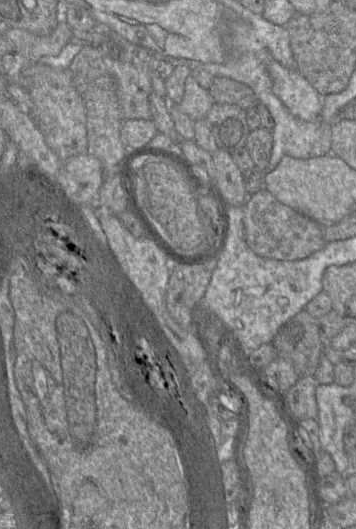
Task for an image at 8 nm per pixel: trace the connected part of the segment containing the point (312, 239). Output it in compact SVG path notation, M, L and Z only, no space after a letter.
M266 188L249 196L243 207L246 243L260 257L282 261L301 260L327 244L319 223L282 204Z

